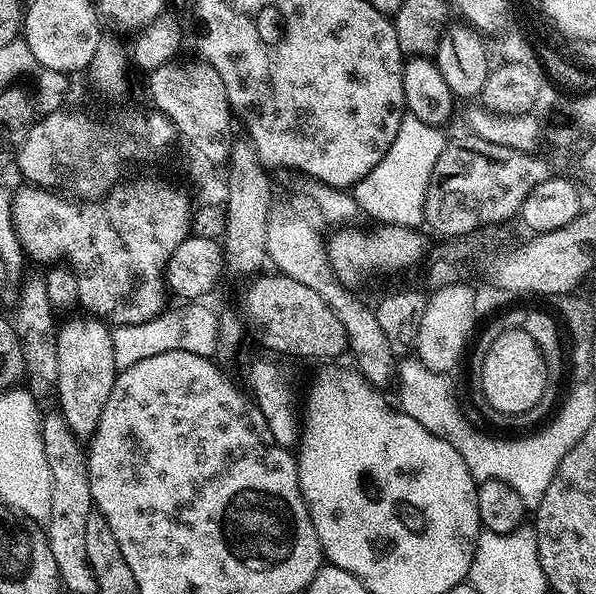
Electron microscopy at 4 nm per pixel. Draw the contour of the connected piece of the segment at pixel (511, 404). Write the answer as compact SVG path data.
M514 328L500 329L499 334L481 365L480 388L489 405L504 416L529 412L541 400L547 387L545 360L541 360L541 352L537 344L533 344L533 336L524 330Z

